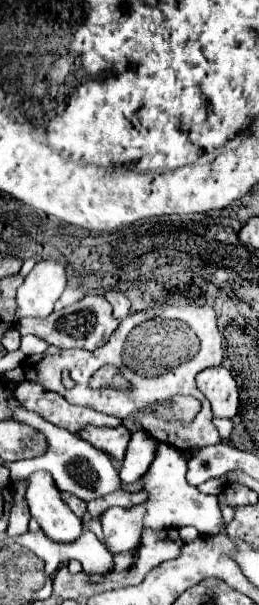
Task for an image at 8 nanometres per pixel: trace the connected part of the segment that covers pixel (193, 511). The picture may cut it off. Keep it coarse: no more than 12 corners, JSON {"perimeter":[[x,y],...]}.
{"perimeter":[[159,444],[145,472],[147,500],[101,514],[117,556],[143,530],[223,524],[219,498],[187,482],[187,458]]}

